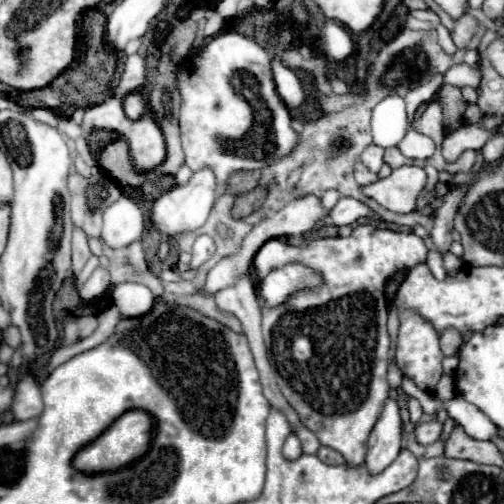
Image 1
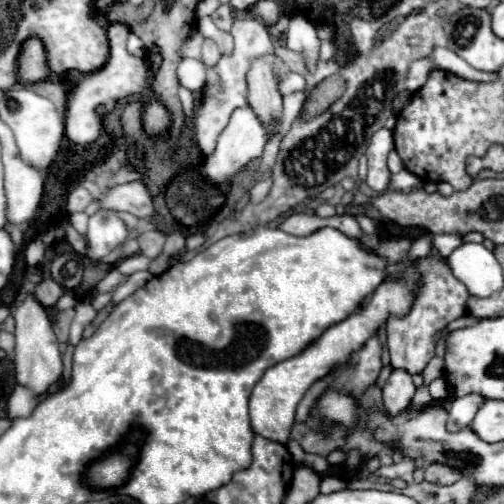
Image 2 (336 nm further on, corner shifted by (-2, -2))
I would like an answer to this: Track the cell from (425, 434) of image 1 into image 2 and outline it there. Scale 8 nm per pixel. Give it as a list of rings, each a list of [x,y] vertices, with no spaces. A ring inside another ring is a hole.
[[[465,395],[465,397],[457,397],[449,403],[449,417],[447,417],[447,431],[461,431],[465,427],[471,425],[471,419],[475,417],[475,411],[479,409],[479,405],[483,403],[481,395]]]

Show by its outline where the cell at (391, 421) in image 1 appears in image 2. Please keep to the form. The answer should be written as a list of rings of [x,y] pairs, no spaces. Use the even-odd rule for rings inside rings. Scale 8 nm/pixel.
[[[395,369],[383,387],[383,407],[389,415],[403,413],[415,395],[415,385],[407,371]]]

